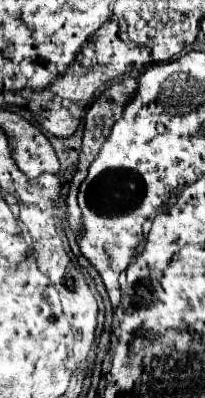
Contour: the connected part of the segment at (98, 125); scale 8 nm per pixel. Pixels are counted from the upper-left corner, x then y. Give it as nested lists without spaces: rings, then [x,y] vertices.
[[[127,77],[109,87],[87,111],[83,129],[83,149],[79,153],[79,173],[73,177],[75,183],[81,183],[79,179],[85,179],[91,161],[97,157],[103,141],[111,133],[111,127],[123,117],[123,109],[135,91],[137,79]]]

